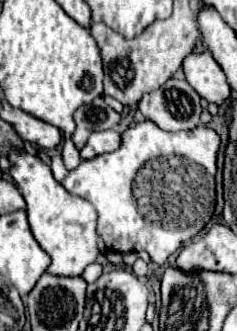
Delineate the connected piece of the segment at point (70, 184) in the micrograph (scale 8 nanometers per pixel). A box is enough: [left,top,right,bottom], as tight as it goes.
[63,121,219,265]

